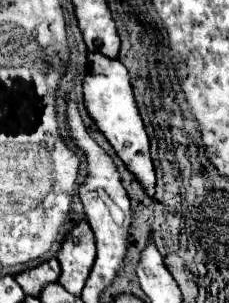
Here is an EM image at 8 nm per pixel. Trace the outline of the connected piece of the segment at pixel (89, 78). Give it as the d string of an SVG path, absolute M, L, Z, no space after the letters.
M90 53L88 63L90 63L90 73L84 79L86 109L90 117L96 121L98 129L112 143L114 151L122 157L126 167L136 175L136 179L152 195L156 173L154 173L154 163L150 159L150 137L146 133L144 121L138 111L138 103L134 99L128 69L122 65L120 59L110 59L110 57L104 57L102 53Z

